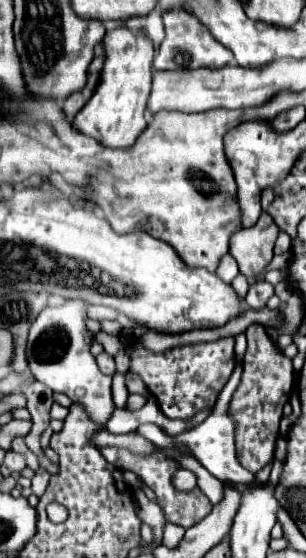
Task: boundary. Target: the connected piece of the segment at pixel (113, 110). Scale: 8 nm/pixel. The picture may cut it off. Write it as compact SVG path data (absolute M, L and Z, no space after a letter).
M119 27L109 31L103 37L105 43L105 65L101 71L99 87L95 95L87 101L87 107L79 111L73 119L73 127L93 137L97 143L109 149L129 149L137 141L139 133L147 127L143 117L147 97L151 91L151 61L153 61L153 45L141 31L131 31Z

